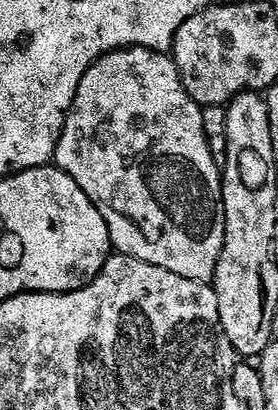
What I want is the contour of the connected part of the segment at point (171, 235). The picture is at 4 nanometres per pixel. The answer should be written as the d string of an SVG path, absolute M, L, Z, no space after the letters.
M132 46L125 50L115 50L112 54L99 58L85 72L81 80L81 88L77 88L77 96L73 100L73 108L65 120L65 128L61 132L61 140L55 149L54 165L64 170L77 184L81 184L81 192L93 200L97 212L105 216L105 224L109 228L112 247L127 258L136 258L145 264L153 264L157 268L165 268L169 272L177 272L177 276L185 276L185 280L197 280L208 284L215 281L217 260L221 256L221 248L225 244L225 212L223 211L223 179L221 168L213 160L213 152L209 152L209 144L203 127L203 107L194 102L175 67L175 59L170 53L157 50L146 50L140 46Z

